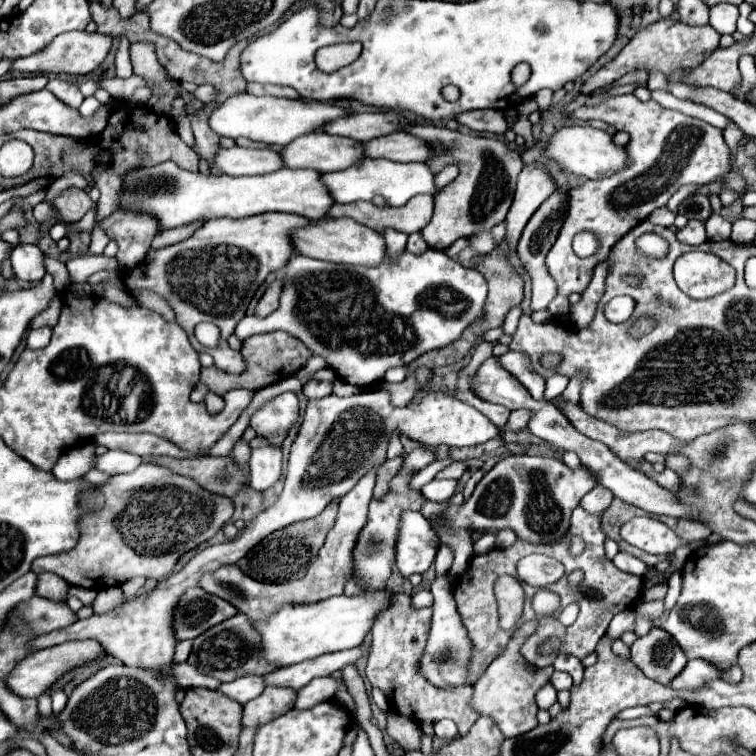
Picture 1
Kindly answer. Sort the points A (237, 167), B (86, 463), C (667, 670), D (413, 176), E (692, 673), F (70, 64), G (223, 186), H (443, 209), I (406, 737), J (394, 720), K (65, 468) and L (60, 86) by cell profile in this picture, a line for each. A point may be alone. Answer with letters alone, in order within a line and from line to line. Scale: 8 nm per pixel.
A
B K
C
D
E
F
G
H
I J
L

